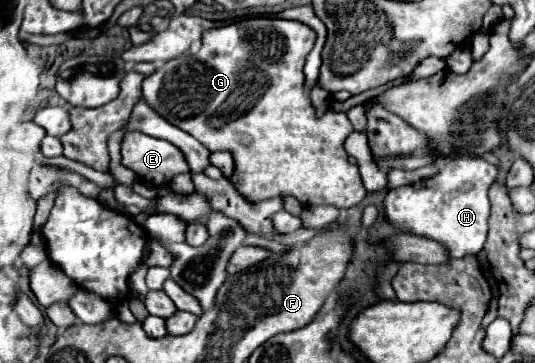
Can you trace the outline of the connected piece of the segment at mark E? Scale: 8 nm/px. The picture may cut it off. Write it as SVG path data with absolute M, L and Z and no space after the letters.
M128 131L122 139L122 165L132 169L146 185L162 187L190 167L178 147L164 139L154 139L138 131Z

